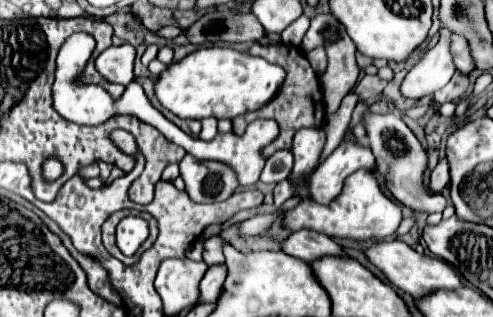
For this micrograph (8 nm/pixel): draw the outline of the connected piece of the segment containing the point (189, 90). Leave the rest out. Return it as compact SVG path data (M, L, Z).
M211 46L211 48L199 48L193 54L189 54L187 58L183 58L177 64L169 64L167 70L157 78L155 82L155 94L159 98L159 102L171 110L175 116L179 118L193 118L193 120L203 120L209 116L215 118L235 118L241 116L245 112L253 112L263 108L263 104L269 104L271 98L275 98L275 92L279 92L279 88L283 86L285 80L285 72L281 66L269 64L263 58L255 58L251 54L233 50L233 48L219 48L219 46Z

